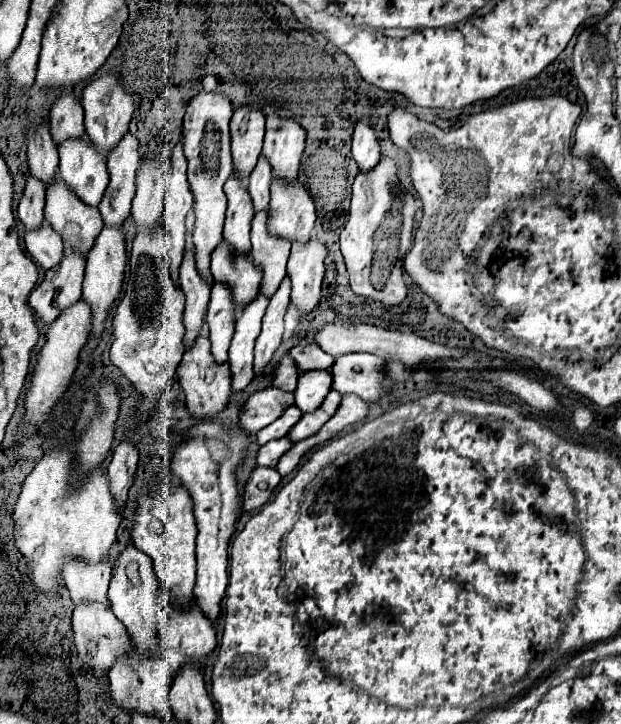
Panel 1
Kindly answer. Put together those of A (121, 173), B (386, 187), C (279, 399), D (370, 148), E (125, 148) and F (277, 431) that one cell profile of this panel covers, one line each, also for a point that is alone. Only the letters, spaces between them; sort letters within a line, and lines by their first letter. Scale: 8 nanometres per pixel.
A E
B
C
D
F

